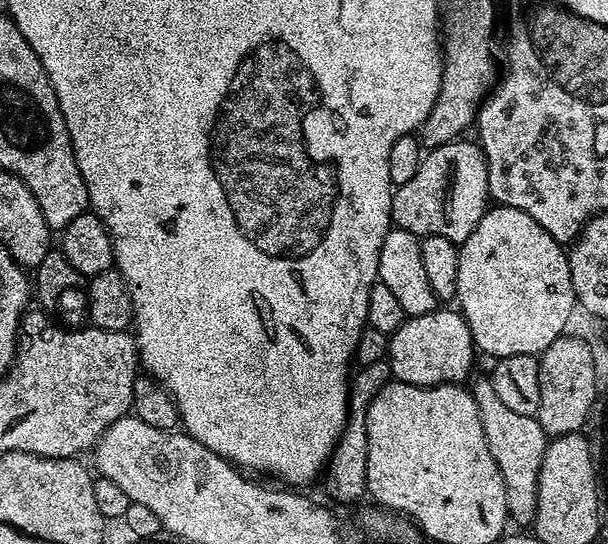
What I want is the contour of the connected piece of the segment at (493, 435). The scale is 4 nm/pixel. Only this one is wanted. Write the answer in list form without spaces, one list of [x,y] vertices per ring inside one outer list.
[[[489,376],[476,377],[473,378],[474,383],[471,382],[470,390],[476,399],[477,411],[480,412],[485,442],[488,443],[492,459],[496,461],[501,478],[504,479],[507,516],[513,522],[515,520],[520,525],[529,526],[534,522],[539,469],[543,463],[548,438],[535,416],[519,415],[501,402]]]

